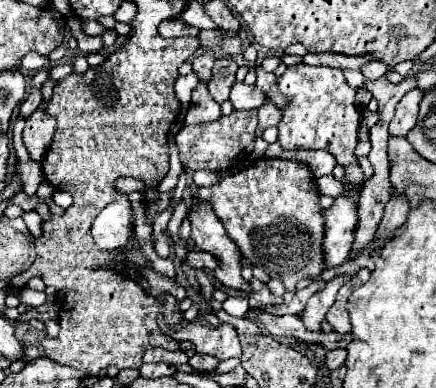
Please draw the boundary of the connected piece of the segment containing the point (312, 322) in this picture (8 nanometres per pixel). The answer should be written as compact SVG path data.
M340 273L340 275L336 275L334 279L330 279L322 291L314 293L314 295L308 299L306 309L304 309L304 315L302 315L302 321L304 321L306 329L310 329L310 331L320 331L320 321L324 321L324 317L326 317L330 305L336 301L338 289L340 289L346 281L350 281L350 279L352 279L350 273Z

